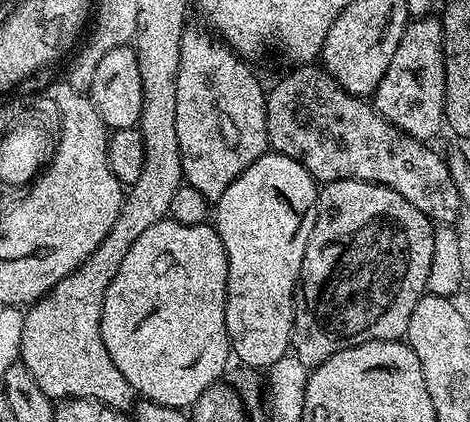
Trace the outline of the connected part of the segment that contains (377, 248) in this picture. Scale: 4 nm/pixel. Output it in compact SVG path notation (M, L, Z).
M336 180L327 182L318 191L318 215L316 224L312 228L312 236L308 236L308 248L304 248L304 260L298 277L298 289L294 300L294 336L292 339L292 353L301 360L306 367L313 368L328 360L336 352L344 348L352 348L356 344L365 342L392 342L401 339L408 328L408 320L412 320L412 308L416 308L418 301L428 290L428 272L432 268L434 259L434 232L436 226L429 216L414 208L412 204L400 196L398 191L384 187L379 183L366 183L364 180Z

